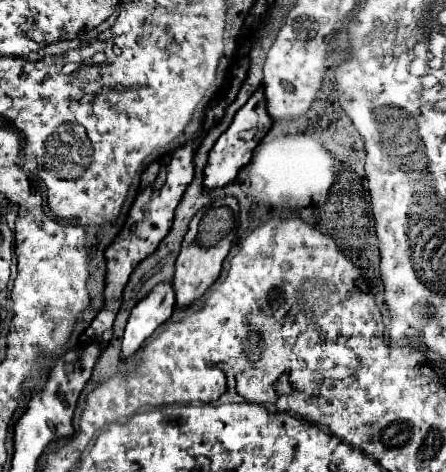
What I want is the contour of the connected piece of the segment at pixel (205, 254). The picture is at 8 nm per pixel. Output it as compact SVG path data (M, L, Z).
M198 212L194 216L190 230L184 236L182 252L176 260L176 272L174 272L174 278L172 278L172 288L174 288L174 294L176 294L176 310L188 308L194 300L198 300L216 282L216 278L220 276L220 270L222 270L222 262L228 256L228 250L230 250L230 244L232 244L232 238L234 238L234 230L232 230L222 240L218 240L214 246L200 246L196 242L196 236L198 236L198 226L200 226L202 218L204 218L204 212Z

